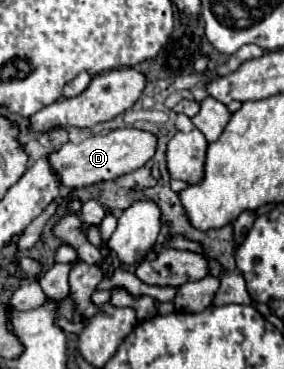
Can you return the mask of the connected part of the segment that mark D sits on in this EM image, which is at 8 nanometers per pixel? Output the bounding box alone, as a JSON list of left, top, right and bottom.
[48,129,156,189]

